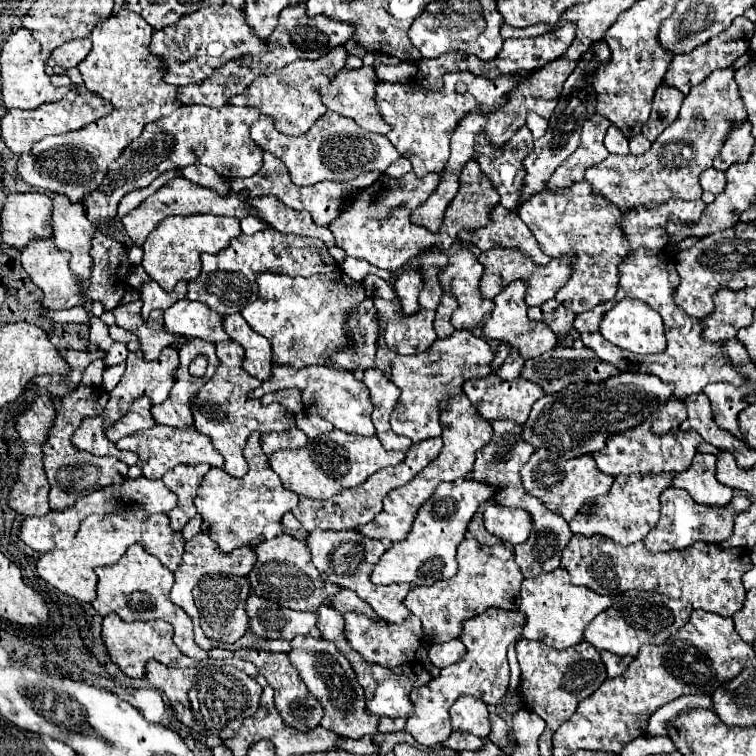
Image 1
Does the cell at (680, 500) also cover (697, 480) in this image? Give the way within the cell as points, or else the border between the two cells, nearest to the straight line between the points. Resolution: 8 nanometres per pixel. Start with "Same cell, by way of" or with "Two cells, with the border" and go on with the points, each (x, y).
Two cells, with the border (672, 486), (677, 489), (684, 489), (699, 505), (704, 506), (723, 508), (731, 503), (734, 496)

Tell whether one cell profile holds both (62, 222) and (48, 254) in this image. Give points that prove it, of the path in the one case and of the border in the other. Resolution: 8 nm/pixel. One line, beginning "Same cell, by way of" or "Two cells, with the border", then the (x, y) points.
Two cells, with the border (52, 237), (57, 249), (70, 252), (69, 267), (71, 271), (76, 273), (82, 288), (85, 289)

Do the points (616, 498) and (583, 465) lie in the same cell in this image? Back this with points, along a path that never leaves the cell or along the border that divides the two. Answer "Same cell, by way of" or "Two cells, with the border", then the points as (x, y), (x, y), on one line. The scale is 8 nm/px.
Two cells, with the border (568, 522), (571, 522), (577, 516), (577, 513), (583, 508), (585, 503), (609, 493), (614, 478)

